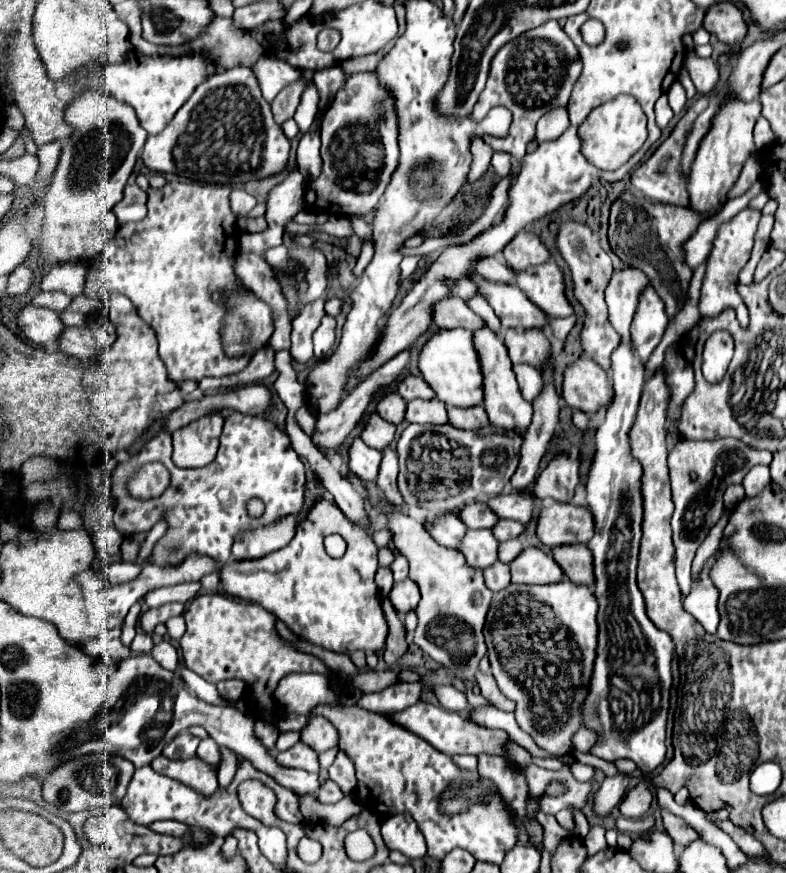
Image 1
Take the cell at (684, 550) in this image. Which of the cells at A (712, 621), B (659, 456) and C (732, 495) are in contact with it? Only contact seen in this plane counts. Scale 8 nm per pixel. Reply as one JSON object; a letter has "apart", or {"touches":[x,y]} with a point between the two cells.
{"A":{"touches":[689,588]},"B":{"touches":[672,538]},"C":{"touches":[723,494]}}

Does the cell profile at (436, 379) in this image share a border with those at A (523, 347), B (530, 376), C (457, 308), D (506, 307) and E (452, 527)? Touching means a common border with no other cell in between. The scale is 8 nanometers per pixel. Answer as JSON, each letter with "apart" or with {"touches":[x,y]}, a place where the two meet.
{"A":"apart","B":"apart","C":{"touches":[457,327]},"D":"apart","E":"apart"}

